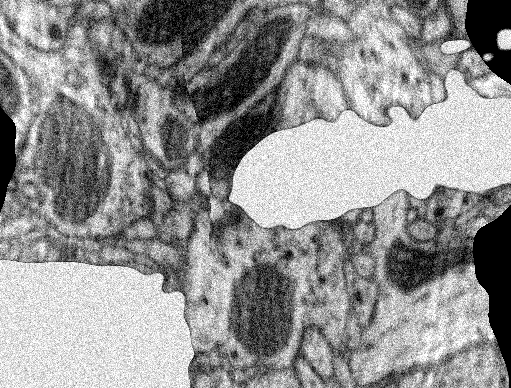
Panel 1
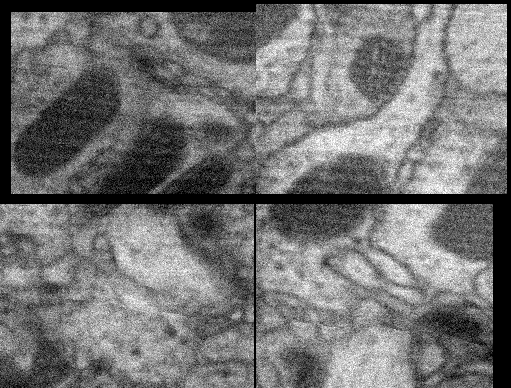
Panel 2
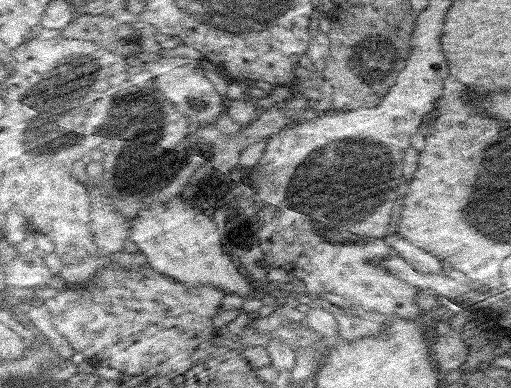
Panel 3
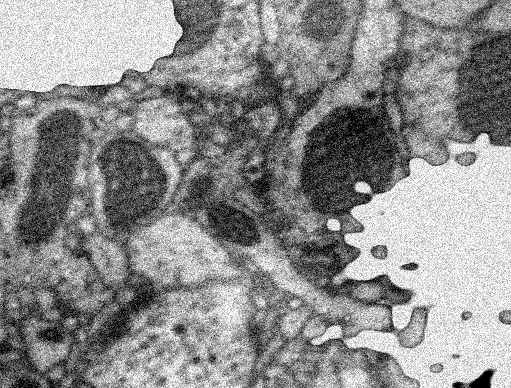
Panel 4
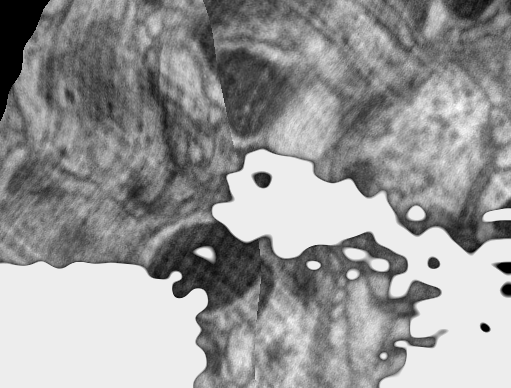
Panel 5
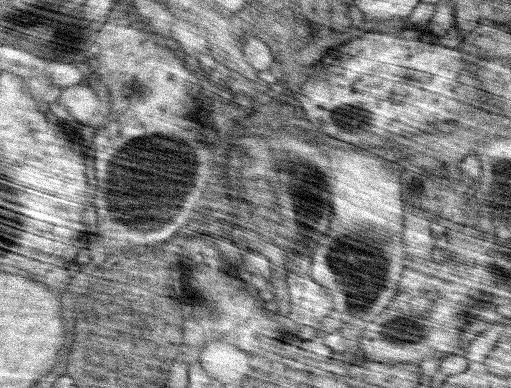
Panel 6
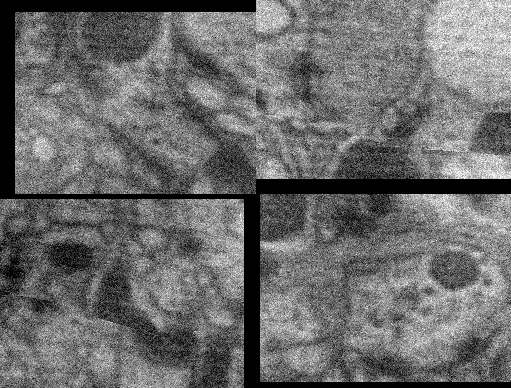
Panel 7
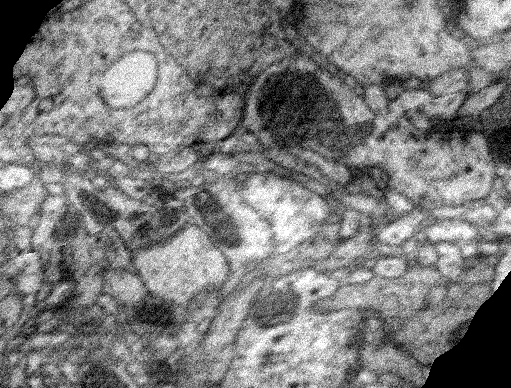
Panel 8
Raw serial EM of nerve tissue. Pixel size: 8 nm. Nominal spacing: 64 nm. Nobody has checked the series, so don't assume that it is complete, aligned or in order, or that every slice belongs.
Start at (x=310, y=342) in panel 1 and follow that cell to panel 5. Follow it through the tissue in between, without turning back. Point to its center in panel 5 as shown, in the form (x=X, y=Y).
(x=241, y=343)

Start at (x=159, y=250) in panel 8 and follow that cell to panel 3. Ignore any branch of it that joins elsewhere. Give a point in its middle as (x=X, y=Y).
(x=185, y=245)

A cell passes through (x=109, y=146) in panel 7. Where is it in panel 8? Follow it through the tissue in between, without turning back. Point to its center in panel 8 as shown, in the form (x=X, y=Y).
(x=460, y=232)

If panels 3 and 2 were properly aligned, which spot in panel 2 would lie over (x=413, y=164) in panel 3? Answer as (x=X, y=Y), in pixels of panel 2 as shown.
(x=407, y=176)

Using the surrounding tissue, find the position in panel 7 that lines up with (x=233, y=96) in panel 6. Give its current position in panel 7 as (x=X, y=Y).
(x=60, y=104)

